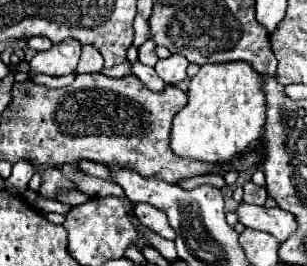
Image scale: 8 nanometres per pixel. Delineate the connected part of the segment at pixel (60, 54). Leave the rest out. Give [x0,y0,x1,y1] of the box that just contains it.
[30,40,80,76]

